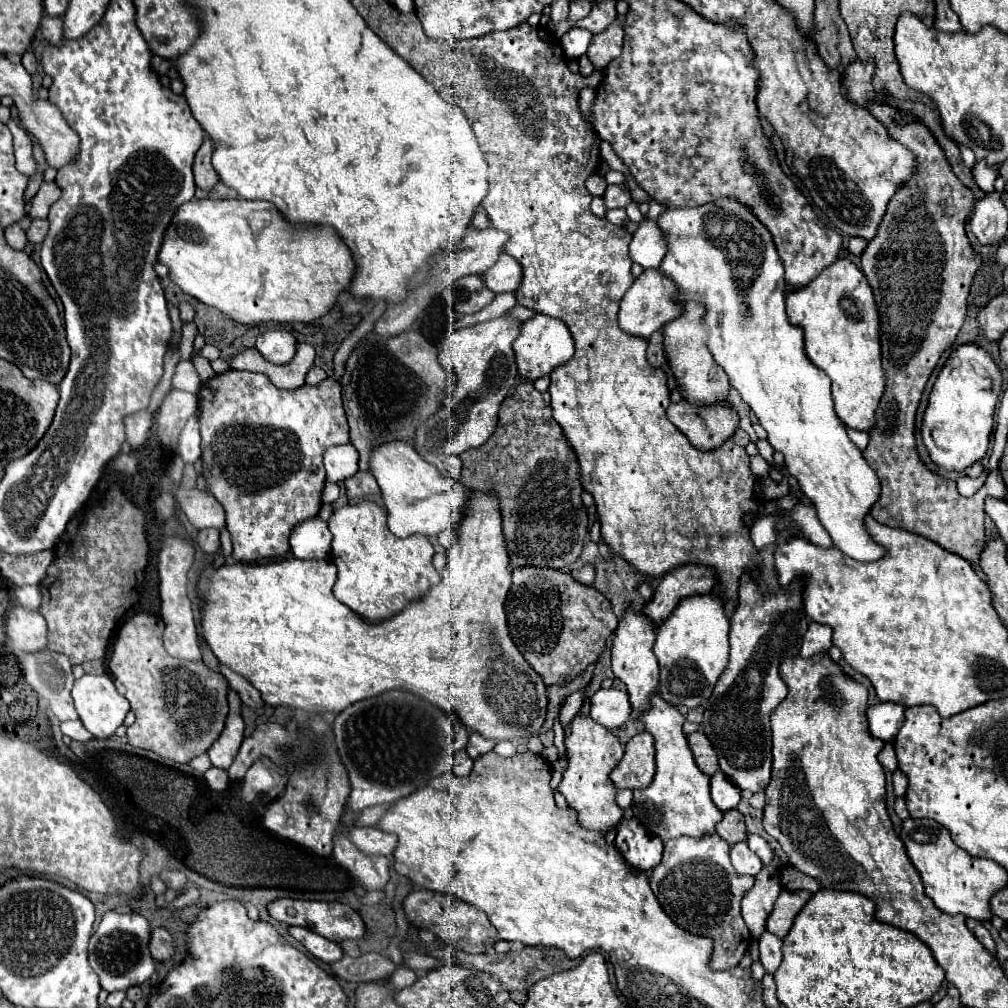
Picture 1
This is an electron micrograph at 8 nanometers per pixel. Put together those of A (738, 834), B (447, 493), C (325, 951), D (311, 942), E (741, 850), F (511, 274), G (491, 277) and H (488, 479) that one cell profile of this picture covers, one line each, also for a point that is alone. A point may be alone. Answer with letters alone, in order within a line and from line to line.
A
B
C D
E
F G
H

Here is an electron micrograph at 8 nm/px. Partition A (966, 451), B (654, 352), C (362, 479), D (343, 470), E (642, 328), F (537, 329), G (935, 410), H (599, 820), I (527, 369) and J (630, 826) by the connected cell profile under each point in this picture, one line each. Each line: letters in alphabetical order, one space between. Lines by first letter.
A G
B
C
D
E
F I
H
J

